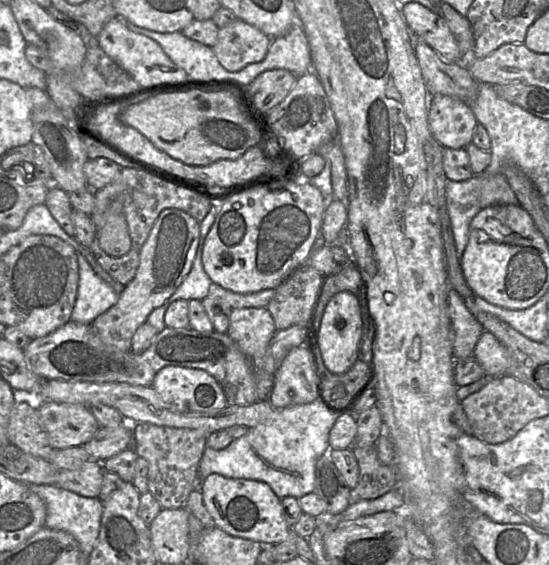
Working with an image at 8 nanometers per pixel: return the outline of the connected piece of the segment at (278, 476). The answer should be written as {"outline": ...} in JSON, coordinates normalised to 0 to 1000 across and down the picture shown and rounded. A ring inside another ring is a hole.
{"outline":[[[583,703],[559,715],[499,722],[474,750],[406,795],[373,791],[361,821],[361,864],[383,839],[415,846],[459,848],[483,853],[510,881],[534,878],[545,883],[572,871],[574,823],[583,807],[599,802],[599,768],[610,745],[632,720],[603,724]]]}

